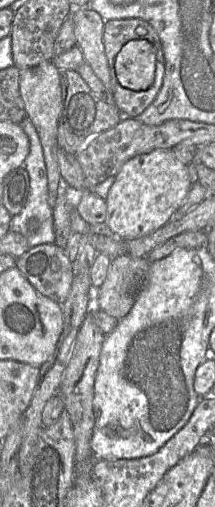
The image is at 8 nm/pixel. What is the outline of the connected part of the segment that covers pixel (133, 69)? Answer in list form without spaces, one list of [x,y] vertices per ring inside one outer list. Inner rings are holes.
[[[145,39],[127,42],[115,60],[118,82],[126,89],[145,91],[155,81],[156,49]]]

